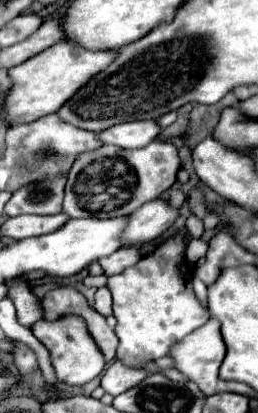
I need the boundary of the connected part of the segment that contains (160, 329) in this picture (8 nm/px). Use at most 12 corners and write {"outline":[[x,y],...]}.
{"outline":[[183,233],[111,275],[117,359],[141,369],[209,319]]}

